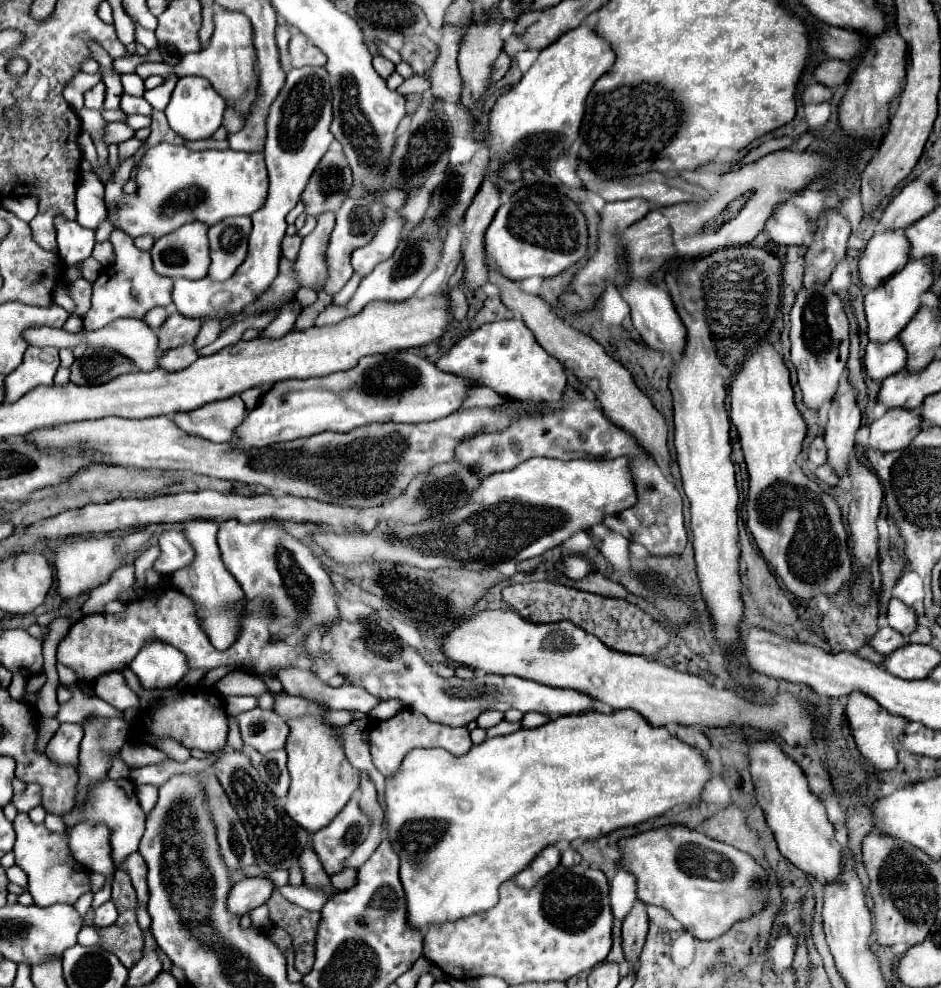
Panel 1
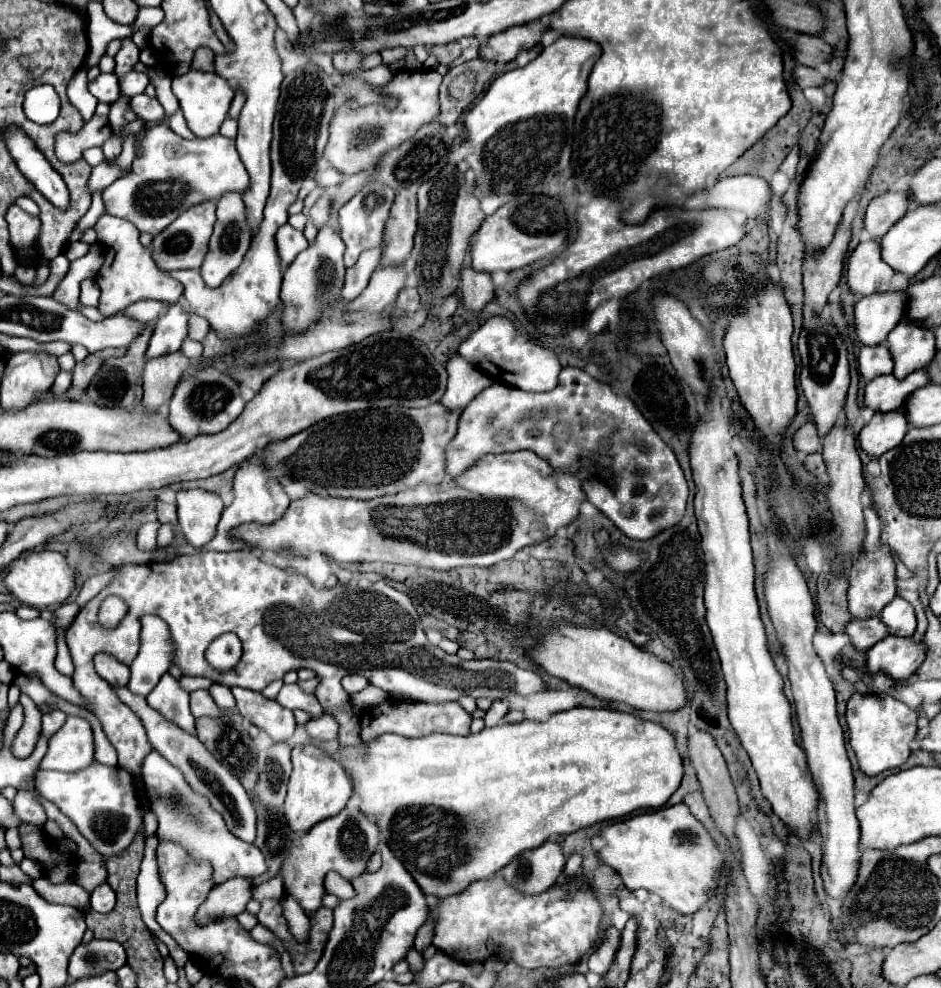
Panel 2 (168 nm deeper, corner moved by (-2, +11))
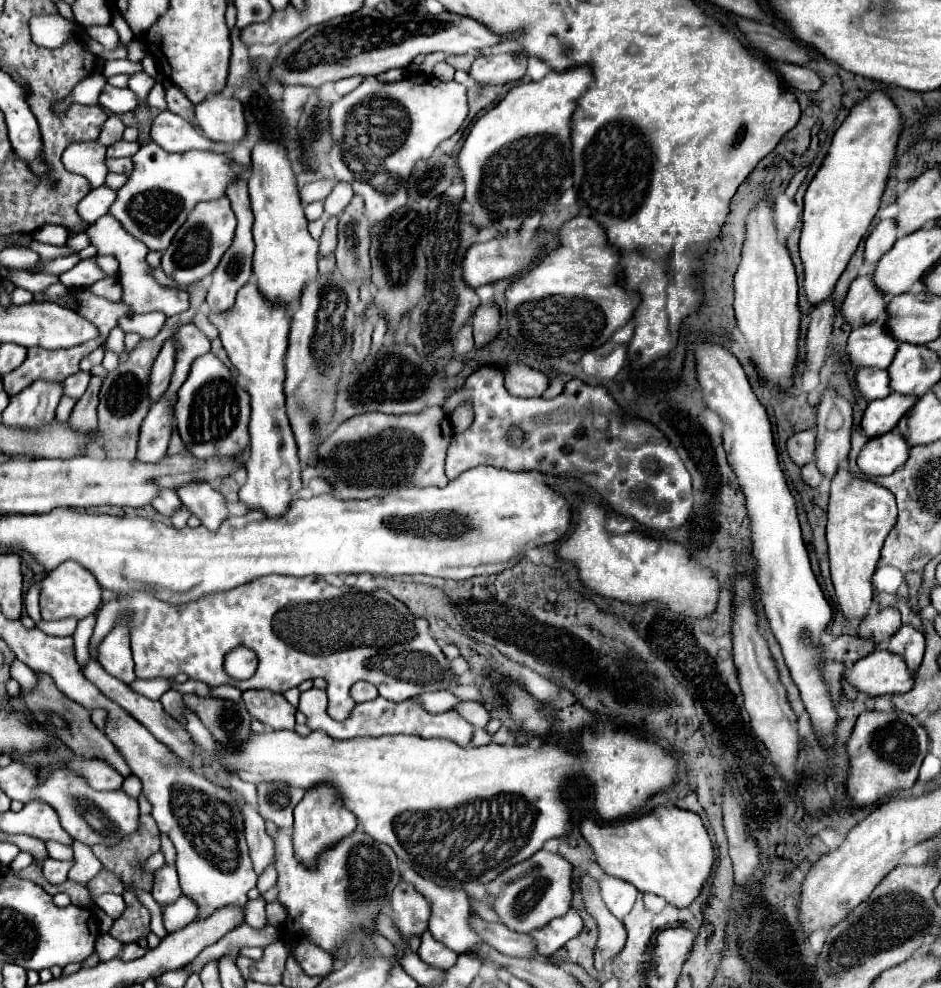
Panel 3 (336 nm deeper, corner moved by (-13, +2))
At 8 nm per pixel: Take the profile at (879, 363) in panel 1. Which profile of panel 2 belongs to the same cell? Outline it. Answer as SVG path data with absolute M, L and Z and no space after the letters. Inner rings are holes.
M884 343L862 347L858 355L858 369L866 381L872 381L878 375L888 375L894 369L894 361Z

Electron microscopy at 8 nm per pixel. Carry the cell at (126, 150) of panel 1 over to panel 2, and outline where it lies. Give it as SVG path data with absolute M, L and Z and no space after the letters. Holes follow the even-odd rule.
M110 137L104 145L102 145L102 151L104 151L104 157L108 159L108 161L112 161L112 159L116 159L118 155L120 155L120 151L122 151L122 141L120 141L120 137Z

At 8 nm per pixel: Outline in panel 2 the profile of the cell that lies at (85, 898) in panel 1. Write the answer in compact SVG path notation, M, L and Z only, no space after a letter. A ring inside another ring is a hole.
M40 877L40 879L32 881L32 887L36 889L38 895L42 895L50 903L62 903L62 905L70 905L70 907L76 907L82 911L90 909L90 893L86 889L82 889L78 883L50 885L50 881Z

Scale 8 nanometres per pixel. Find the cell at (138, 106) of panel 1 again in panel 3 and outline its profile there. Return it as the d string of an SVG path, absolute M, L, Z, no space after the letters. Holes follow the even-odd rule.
M159 112L151 124L151 138L169 152L211 150L217 154L231 152L231 144L215 144L207 140L197 126L173 112Z

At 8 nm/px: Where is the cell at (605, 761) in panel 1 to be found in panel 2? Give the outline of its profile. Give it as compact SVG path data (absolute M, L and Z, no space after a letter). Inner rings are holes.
M574 707L568 711L554 713L548 721L520 721L520 723L504 723L496 727L486 727L476 735L466 735L466 737L454 737L454 735L440 735L432 733L422 739L408 739L408 737L398 737L398 735L382 735L378 741L372 741L370 745L364 743L366 757L360 755L360 749L338 749L332 753L346 771L350 771L354 779L354 791L360 795L360 809L364 815L372 817L380 831L384 833L390 849L394 855L406 865L410 875L416 879L420 885L422 893L426 897L450 897L456 893L462 893L470 883L480 881L480 879L490 879L496 871L506 867L514 857L518 857L522 851L536 849L540 847L548 837L552 835L564 835L564 833L574 833L584 827L592 827L596 823L608 821L608 819L618 819L626 817L634 811L640 809L658 809L662 807L672 793L680 787L682 781L682 757L676 749L674 735L664 729L662 725L654 721L646 721L636 713L616 713L608 711L604 707Z

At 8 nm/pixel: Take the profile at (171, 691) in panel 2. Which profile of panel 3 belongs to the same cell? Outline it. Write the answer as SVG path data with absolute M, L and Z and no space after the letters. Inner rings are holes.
M167 690L167 692L161 696L159 702L163 704L163 710L165 710L169 716L177 716L177 718L181 718L181 724L185 724L185 718L183 718L185 702L183 702L183 696L181 696L179 692Z

